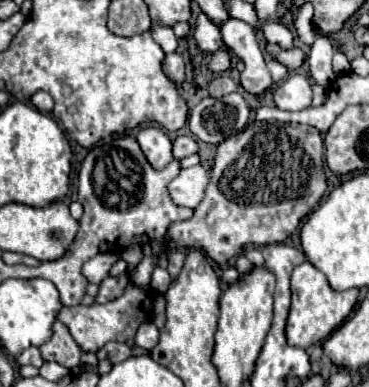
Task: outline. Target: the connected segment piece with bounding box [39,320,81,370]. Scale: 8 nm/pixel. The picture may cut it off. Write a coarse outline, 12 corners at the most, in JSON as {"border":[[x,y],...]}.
{"border":[[53,322],[53,336],[39,348],[43,360],[77,368],[81,348],[67,326]]}

